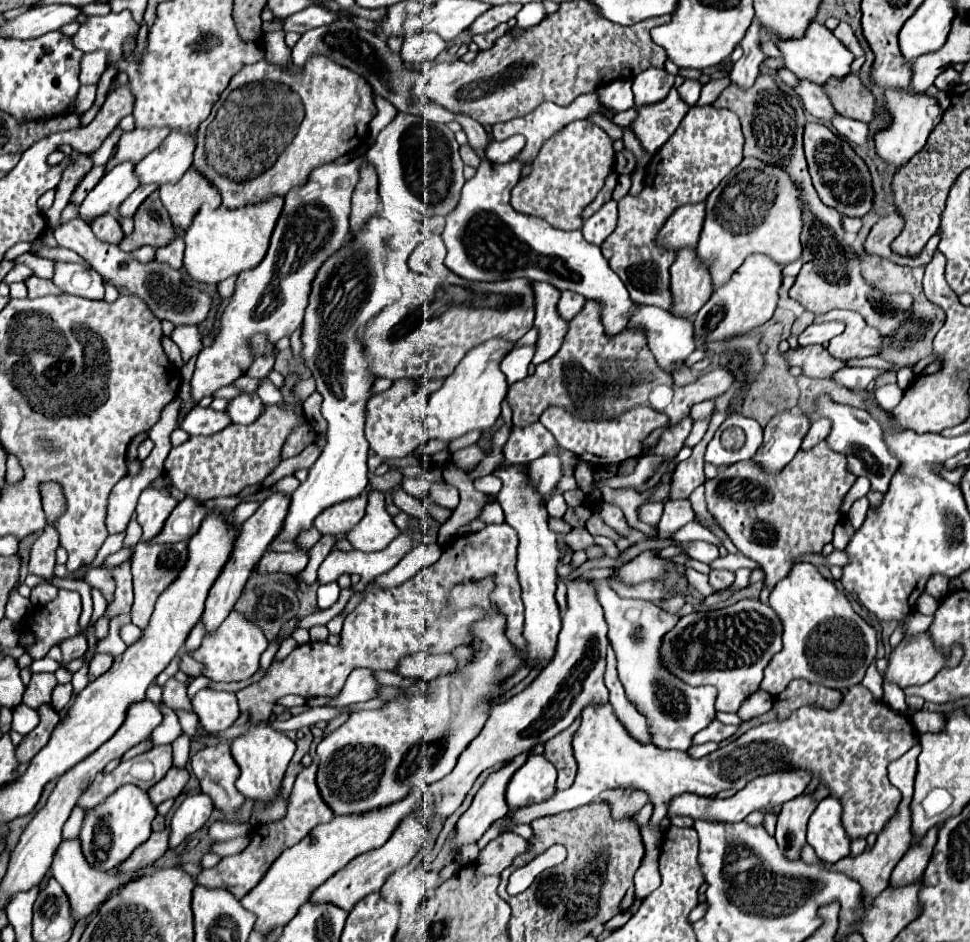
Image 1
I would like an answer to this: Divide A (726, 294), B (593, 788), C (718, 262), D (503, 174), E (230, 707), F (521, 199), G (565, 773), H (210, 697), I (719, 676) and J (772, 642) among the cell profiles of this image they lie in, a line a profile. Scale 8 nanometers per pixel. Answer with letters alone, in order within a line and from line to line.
A
B
C
D
E H
F
G
I J

